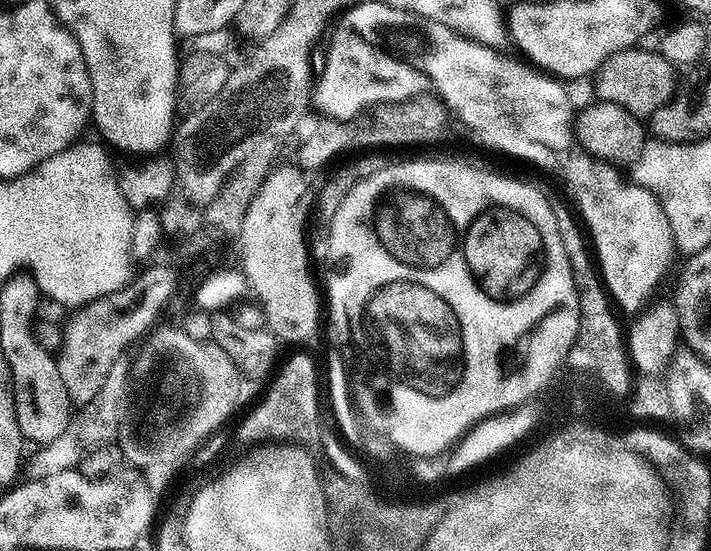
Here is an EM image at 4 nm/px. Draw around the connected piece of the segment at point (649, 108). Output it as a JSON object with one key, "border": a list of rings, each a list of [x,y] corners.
{"border":[[[639,46],[618,50],[610,54],[610,58],[606,58],[606,62],[602,62],[602,66],[594,74],[595,99],[622,106],[622,110],[630,110],[630,114],[635,116],[650,118],[654,110],[672,99],[677,91],[676,72],[674,65],[666,62],[666,58],[662,58],[657,52],[648,52]]]}

